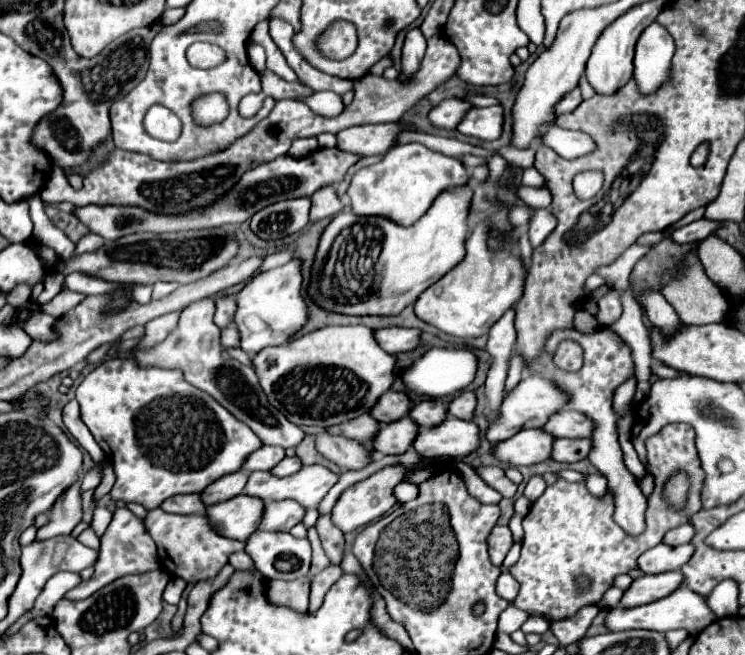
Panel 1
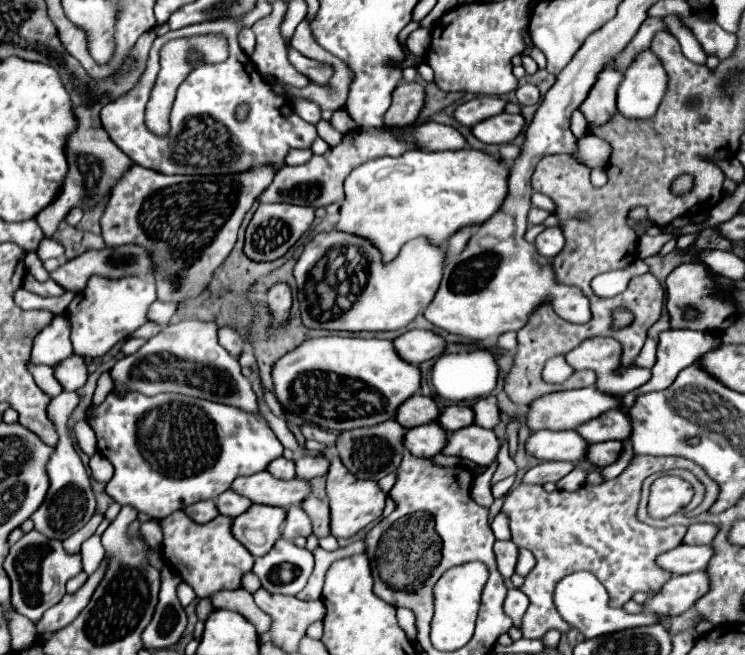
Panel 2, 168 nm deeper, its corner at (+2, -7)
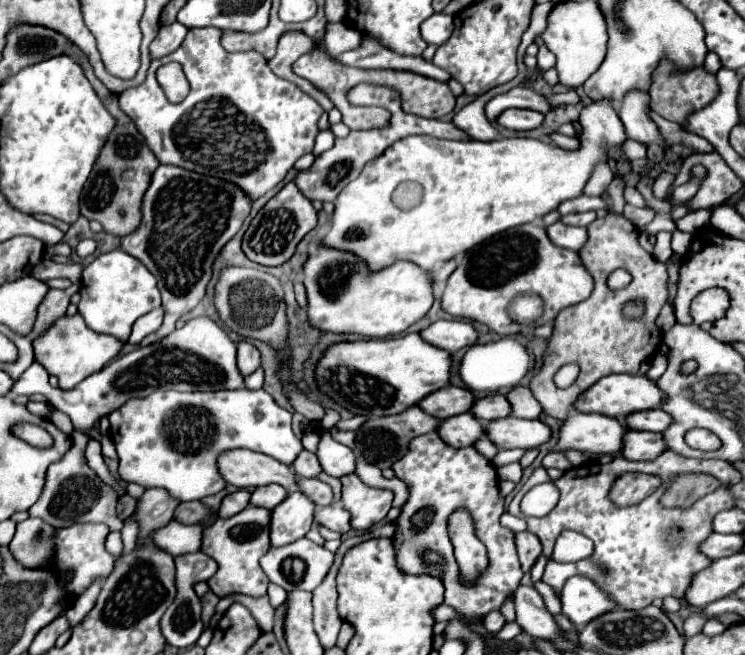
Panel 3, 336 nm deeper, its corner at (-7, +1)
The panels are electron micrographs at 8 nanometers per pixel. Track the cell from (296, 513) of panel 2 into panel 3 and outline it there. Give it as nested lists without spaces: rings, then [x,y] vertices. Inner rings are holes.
[[[342,504],[318,508],[314,512],[314,526],[324,526],[328,530],[336,530],[340,534],[346,534],[350,530],[350,514],[344,510]]]

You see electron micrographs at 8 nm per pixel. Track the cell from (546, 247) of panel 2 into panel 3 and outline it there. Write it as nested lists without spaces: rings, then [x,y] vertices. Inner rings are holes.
[[[556,222],[552,226],[546,228],[548,232],[548,238],[560,246],[560,248],[568,248],[568,250],[574,250],[578,252],[582,248],[582,244],[586,242],[588,234],[586,234],[586,228],[578,228],[578,226],[566,226],[562,222]]]

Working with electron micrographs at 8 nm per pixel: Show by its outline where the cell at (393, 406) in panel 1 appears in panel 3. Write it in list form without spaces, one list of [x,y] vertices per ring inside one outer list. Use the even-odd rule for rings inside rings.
[[[446,386],[422,398],[418,406],[424,412],[430,412],[430,416],[438,416],[438,420],[446,420],[450,416],[468,412],[472,402],[474,402],[474,396],[470,390],[464,390],[458,386]]]

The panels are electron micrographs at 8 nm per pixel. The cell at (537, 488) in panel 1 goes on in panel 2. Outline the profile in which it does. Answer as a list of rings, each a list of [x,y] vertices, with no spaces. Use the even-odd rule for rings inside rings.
[[[541,462],[535,468],[531,468],[523,482],[525,484],[545,484],[545,482],[557,482],[565,474],[569,474],[575,466],[569,462]]]

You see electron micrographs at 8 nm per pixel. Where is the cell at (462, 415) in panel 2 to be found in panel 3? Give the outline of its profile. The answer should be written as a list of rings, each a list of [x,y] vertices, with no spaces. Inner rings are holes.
[[[488,394],[484,398],[474,400],[470,414],[476,416],[482,424],[498,418],[506,418],[510,414],[510,404],[504,394]]]

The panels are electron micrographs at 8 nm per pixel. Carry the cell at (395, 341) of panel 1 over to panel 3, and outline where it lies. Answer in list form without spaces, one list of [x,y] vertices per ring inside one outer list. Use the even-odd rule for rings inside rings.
[[[438,320],[424,328],[420,332],[428,344],[434,344],[446,352],[456,352],[460,348],[468,348],[476,342],[478,332],[472,328],[468,322],[458,322],[458,320]]]

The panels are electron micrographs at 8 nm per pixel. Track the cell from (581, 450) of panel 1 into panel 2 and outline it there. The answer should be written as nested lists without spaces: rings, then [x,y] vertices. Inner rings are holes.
[[[609,440],[609,442],[601,442],[601,444],[591,444],[587,460],[591,464],[599,466],[599,468],[605,468],[605,466],[617,462],[621,450],[623,450],[623,442],[621,440]]]

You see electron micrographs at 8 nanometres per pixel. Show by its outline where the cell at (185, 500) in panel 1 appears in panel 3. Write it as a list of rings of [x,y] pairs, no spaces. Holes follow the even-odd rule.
[[[238,490],[238,492],[232,492],[232,494],[224,496],[222,502],[220,502],[218,516],[220,518],[230,518],[230,516],[238,514],[240,510],[244,510],[248,506],[248,498],[250,498],[248,490]]]

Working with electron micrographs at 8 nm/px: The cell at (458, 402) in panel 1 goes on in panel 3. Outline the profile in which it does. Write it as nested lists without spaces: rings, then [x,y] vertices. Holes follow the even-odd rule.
[[[516,386],[512,388],[506,398],[510,400],[510,416],[516,416],[516,418],[538,418],[540,412],[542,412],[542,406],[538,404],[538,400],[532,396],[532,392],[526,388],[526,386]]]

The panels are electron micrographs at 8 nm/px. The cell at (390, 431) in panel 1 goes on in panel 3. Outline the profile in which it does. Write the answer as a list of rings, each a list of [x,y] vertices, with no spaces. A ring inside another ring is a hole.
[[[466,412],[442,420],[442,424],[438,426],[438,434],[442,436],[442,440],[446,440],[446,444],[464,448],[472,446],[484,434],[484,424],[480,424],[470,412]]]

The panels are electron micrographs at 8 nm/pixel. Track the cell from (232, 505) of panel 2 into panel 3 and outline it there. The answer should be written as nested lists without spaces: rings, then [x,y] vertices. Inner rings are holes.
[[[268,484],[268,486],[260,486],[256,490],[252,490],[250,496],[250,504],[252,506],[260,506],[260,508],[274,508],[276,504],[280,504],[286,498],[286,490],[278,484]]]

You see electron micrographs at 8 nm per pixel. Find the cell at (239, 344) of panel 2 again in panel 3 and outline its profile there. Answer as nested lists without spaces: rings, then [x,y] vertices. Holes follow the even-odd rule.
[[[240,340],[238,342],[238,368],[240,368],[242,376],[252,374],[258,366],[260,366],[258,348],[252,342],[248,342],[248,340]]]

